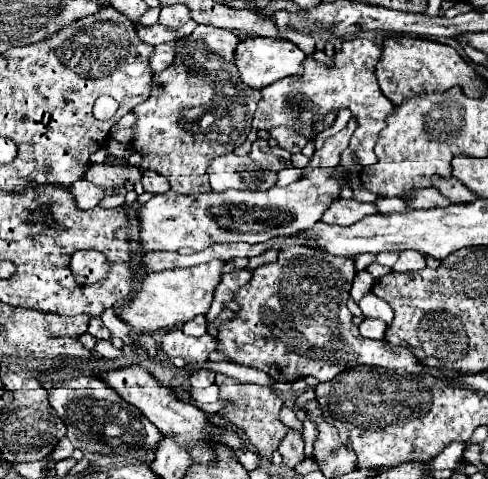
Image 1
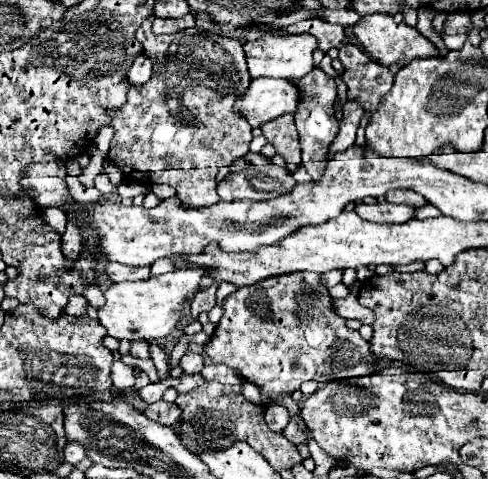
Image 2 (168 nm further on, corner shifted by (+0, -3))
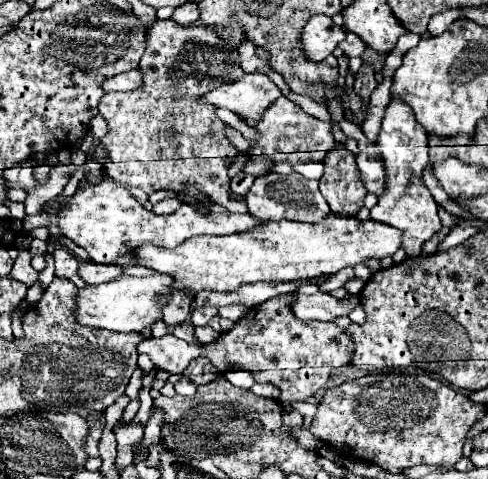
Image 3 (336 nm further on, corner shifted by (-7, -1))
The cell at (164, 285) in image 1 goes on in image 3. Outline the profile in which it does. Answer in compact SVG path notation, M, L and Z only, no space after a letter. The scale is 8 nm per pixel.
M156 273L152 277L122 275L110 283L88 285L78 291L76 317L80 319L80 325L118 333L140 333L144 327L152 327L156 321L162 321L162 309L172 297L172 285L174 277L166 273Z

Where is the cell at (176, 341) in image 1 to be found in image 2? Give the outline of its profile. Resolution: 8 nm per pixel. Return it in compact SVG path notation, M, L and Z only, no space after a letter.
M187 351L183 357L181 357L181 369L183 369L183 373L201 373L201 369L205 367L205 363L203 363L203 357L199 355L199 353L191 353L191 351Z

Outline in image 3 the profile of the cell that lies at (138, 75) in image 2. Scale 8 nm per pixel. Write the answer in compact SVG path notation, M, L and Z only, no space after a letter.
M136 67L126 73L120 73L112 79L106 79L104 91L132 91L132 89L138 89L142 85L142 81L144 81L142 71L140 71L140 67Z

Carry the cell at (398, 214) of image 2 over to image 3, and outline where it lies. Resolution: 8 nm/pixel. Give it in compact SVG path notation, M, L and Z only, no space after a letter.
M390 101L378 135L378 147L388 173L388 189L370 209L370 217L374 221L382 221L402 229L408 245L404 247L406 255L420 255L420 245L442 229L438 205L422 183L422 169L428 165L428 133L424 133L424 129L416 125L416 119L412 117L408 105L396 105L396 101Z

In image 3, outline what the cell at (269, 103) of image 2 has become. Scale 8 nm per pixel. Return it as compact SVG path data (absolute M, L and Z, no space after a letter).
M252 73L244 75L232 85L222 85L220 89L206 93L204 101L238 113L246 121L246 125L254 127L264 111L282 95L284 93L268 75Z

